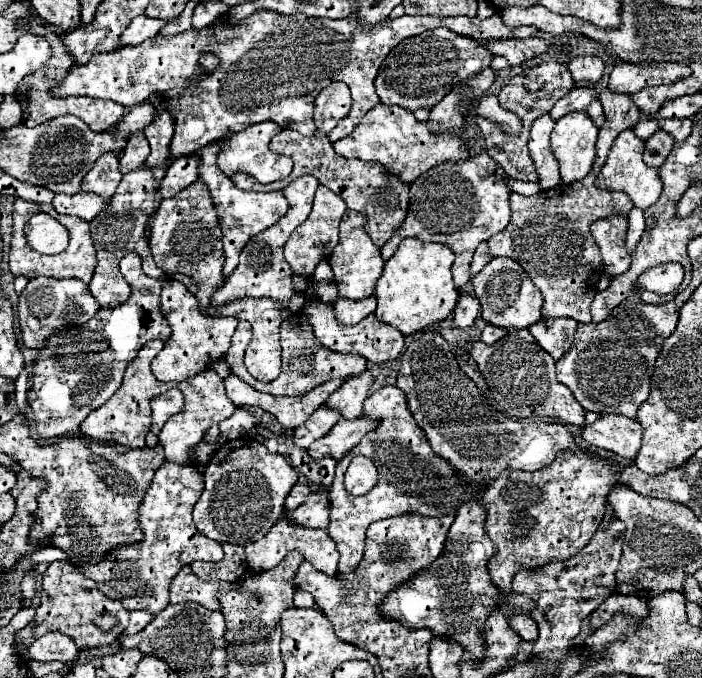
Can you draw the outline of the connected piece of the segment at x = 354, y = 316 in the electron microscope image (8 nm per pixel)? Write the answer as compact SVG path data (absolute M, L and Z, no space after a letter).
M374 296L362 298L362 300L346 300L346 298L340 298L340 300L336 300L334 308L336 308L338 322L356 324L362 318L366 318L370 312L374 312L376 300L374 300Z

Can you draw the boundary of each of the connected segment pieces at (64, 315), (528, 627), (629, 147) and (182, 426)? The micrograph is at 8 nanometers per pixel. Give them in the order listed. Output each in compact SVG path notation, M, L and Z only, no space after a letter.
M46 276L32 278L18 296L18 324L22 332L22 342L28 348L42 348L44 338L50 336L50 332L58 328L66 328L70 322L84 324L96 314L96 310L98 310L98 302L92 298L88 286L82 280L78 278L56 280Z
M512 612L508 618L508 624L514 632L518 632L522 636L522 640L536 640L538 638L538 628L536 628L534 620L524 612Z
M630 128L622 130L622 134L614 140L614 144L608 152L606 164L602 166L600 174L596 176L596 186L610 188L610 190L622 190L630 196L630 200L634 202L636 208L646 210L648 206L652 206L658 200L658 196L662 192L662 180L660 180L658 168L652 168L642 160L642 152L644 152L644 140L634 136L634 132Z
M204 370L194 378L188 378L184 382L172 382L170 388L178 388L184 394L184 408L178 414L168 419L168 424L164 424L162 432L158 434L158 440L164 448L164 456L168 462L174 464L190 464L192 462L192 452L198 446L198 442L204 440L206 430L214 424L220 424L222 420L230 418L236 410L236 406L228 400L224 392L224 380L214 372L214 370Z

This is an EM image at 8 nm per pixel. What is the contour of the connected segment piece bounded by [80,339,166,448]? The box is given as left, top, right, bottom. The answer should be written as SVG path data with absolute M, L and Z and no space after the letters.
M159 339L150 340L140 348L138 356L126 366L122 386L114 392L112 398L108 398L106 404L96 408L86 416L86 420L80 424L80 430L84 436L90 436L94 440L110 440L124 444L128 448L144 448L144 438L150 430L150 400L154 394L162 394L166 390L166 384L156 380L150 372L152 358L164 347L164 342Z

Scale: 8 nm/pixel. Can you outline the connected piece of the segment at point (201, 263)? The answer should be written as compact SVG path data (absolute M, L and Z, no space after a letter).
M200 180L178 192L174 198L160 202L154 228L150 228L148 244L158 268L162 268L166 276L180 280L198 298L200 308L210 314L210 308L206 308L206 304L210 302L210 292L224 280L222 232L218 228L218 216L214 212L210 192Z

